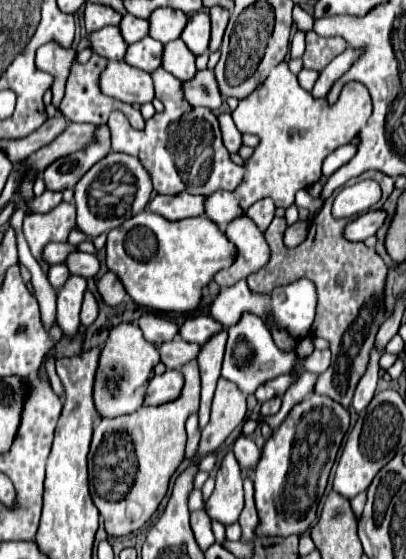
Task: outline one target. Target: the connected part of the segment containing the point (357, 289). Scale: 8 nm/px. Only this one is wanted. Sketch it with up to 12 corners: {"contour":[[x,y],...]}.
{"contour":[[324,200],[308,238],[264,232],[254,292],[302,276],[318,286],[314,334],[332,364],[316,392],[348,408],[386,320],[388,266]]}

